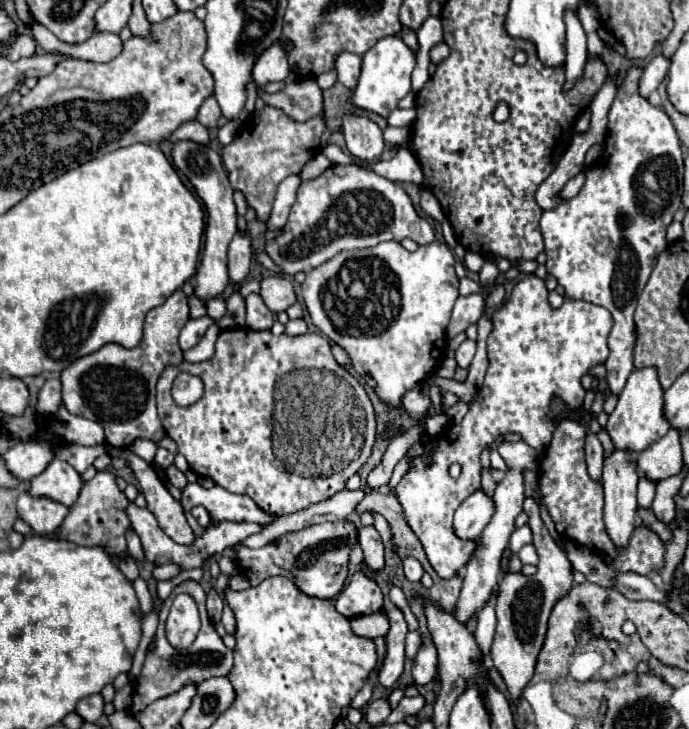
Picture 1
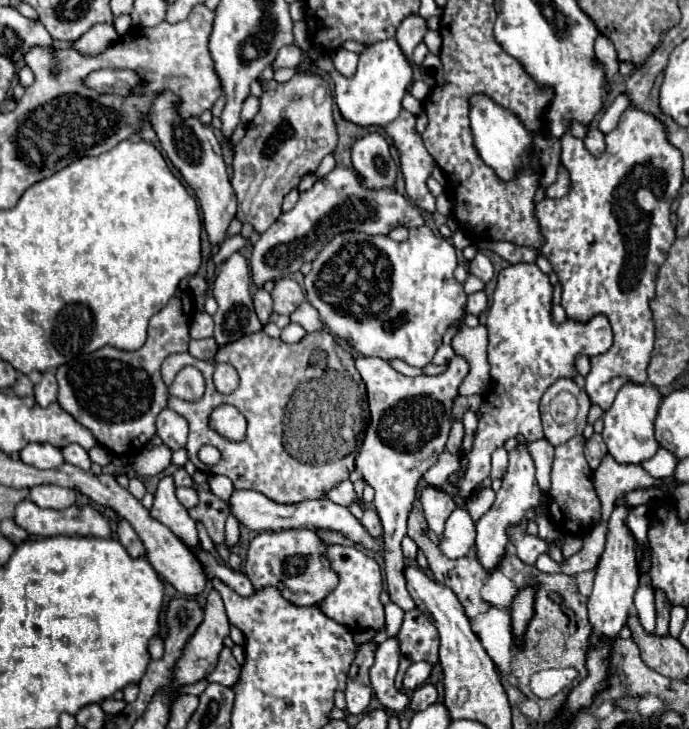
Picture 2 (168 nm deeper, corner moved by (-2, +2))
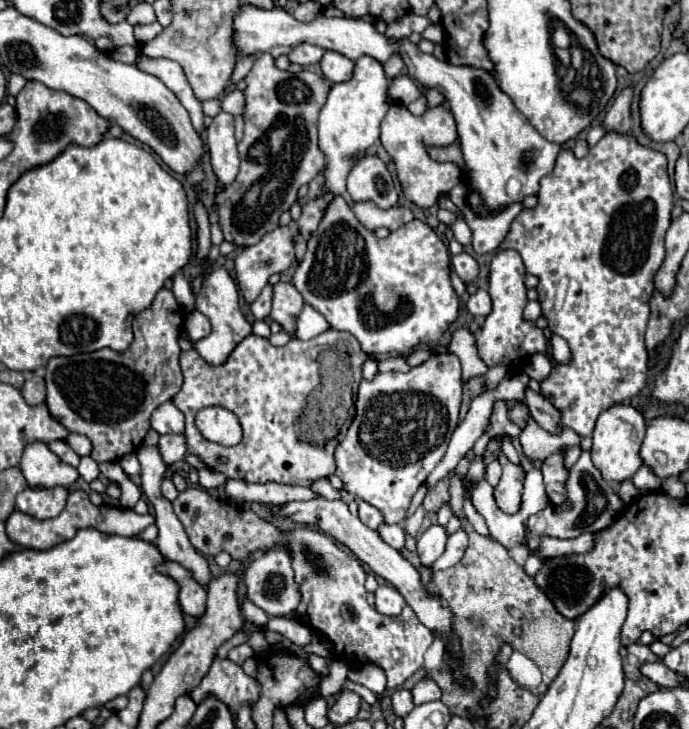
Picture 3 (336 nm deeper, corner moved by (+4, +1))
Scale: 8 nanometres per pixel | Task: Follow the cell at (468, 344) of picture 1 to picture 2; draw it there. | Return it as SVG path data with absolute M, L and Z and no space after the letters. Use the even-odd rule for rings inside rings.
M454 356L448 362L448 370L436 376L404 376L396 372L386 360L382 358L358 358L356 368L366 382L366 392L368 392L368 406L370 406L370 422L364 432L364 440L360 444L360 452L356 456L356 468L362 472L362 478L366 484L374 488L374 506L378 510L378 516L384 526L384 544L388 552L384 552L386 560L386 584L388 584L388 594L394 604L398 604L404 612L412 610L416 604L412 596L408 594L408 588L404 584L404 558L400 552L400 540L406 536L406 526L408 526L408 514L412 510L412 502L416 498L416 488L420 478L428 468L436 464L436 458L444 452L446 440L452 428L452 404L454 398L458 396L458 386L468 374L468 362L462 356Z

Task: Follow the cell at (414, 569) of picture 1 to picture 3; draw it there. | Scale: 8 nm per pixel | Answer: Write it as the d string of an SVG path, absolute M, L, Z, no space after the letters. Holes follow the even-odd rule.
M380 525L378 527L378 533L380 533L380 537L390 545L390 547L394 547L396 551L402 551L404 549L404 543L406 543L406 535L404 535L404 531L398 527L398 525Z

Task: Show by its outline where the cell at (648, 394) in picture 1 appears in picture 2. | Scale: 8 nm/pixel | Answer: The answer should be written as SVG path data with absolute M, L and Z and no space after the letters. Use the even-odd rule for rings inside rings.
M624 384L616 394L612 408L604 412L602 438L606 442L608 454L618 464L642 464L644 460L650 460L658 452L658 444L654 438L654 418L656 418L660 400L662 398L654 386Z

